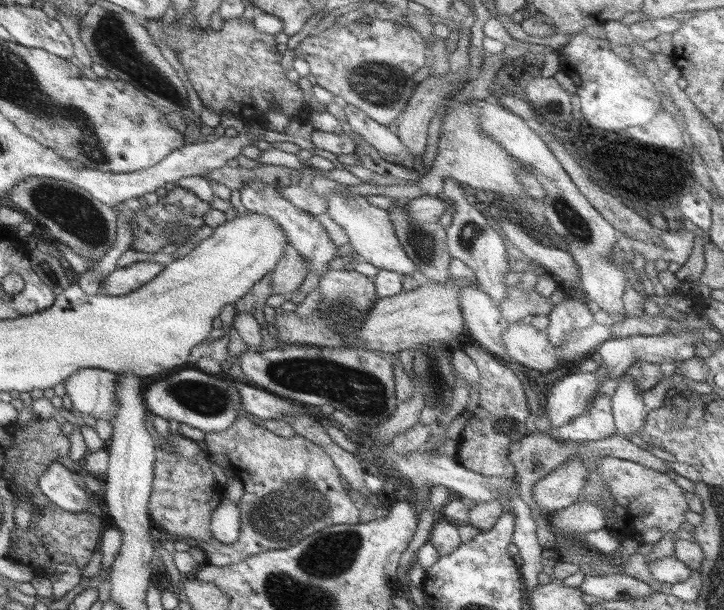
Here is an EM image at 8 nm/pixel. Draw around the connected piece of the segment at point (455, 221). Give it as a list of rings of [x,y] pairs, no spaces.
[[[451,178],[443,180],[443,190],[441,194],[445,194],[445,198],[449,202],[443,202],[445,210],[451,210],[451,222],[445,228],[445,246],[447,252],[451,256],[451,260],[461,260],[473,274],[477,280],[477,288],[481,292],[485,292],[493,302],[501,302],[507,294],[507,286],[503,286],[501,278],[505,272],[509,272],[507,262],[505,262],[505,244],[503,244],[503,236],[499,236],[497,232],[493,232],[487,224],[485,218],[465,200],[463,188],[459,182],[453,182]]]

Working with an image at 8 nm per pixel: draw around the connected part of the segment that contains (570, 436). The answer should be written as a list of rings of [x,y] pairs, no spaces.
[[[601,392],[589,402],[587,410],[573,418],[567,424],[561,424],[557,428],[549,428],[545,432],[553,442],[565,444],[565,442],[597,442],[605,440],[609,436],[615,436],[615,422],[611,414],[611,398],[603,396]]]

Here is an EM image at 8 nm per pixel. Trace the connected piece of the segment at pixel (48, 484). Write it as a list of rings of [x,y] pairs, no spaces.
[[[53,462],[53,464],[47,466],[45,472],[39,476],[39,488],[37,488],[37,490],[41,490],[43,496],[45,496],[49,502],[53,502],[57,508],[61,508],[61,510],[65,510],[65,512],[71,512],[71,514],[77,514],[77,512],[85,512],[85,506],[91,504],[93,500],[97,500],[97,498],[93,498],[93,496],[87,496],[87,492],[85,492],[81,486],[77,486],[77,484],[79,484],[79,476],[77,476],[77,474],[69,472],[65,466]]]

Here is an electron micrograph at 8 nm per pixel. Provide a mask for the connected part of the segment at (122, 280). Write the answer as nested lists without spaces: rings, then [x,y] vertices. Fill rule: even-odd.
[[[135,262],[125,268],[115,268],[109,276],[101,280],[101,286],[105,290],[105,296],[125,296],[143,284],[149,284],[165,266],[159,262]]]

